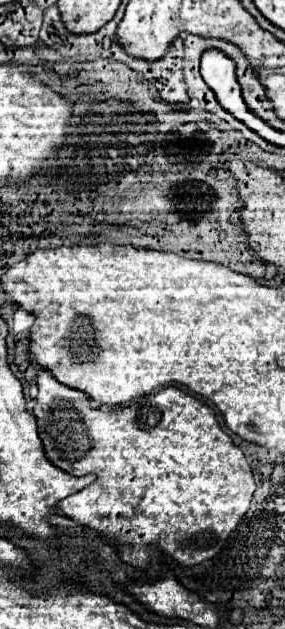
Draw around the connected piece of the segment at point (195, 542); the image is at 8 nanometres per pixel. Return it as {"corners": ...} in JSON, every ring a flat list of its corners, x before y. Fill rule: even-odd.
{"corners":[[46,370,38,374,38,398,34,406,38,434,46,458,72,476,94,474,96,480,78,494,56,504,56,508,74,522,96,530,102,538,116,546,120,560,144,568,148,564,148,548,158,546,184,566,200,564,216,556,232,530,246,514,256,490,254,474,242,450,234,446,220,428,214,410,190,394,168,386,158,390,150,402,102,412,90,406,86,394,62,386]]}

